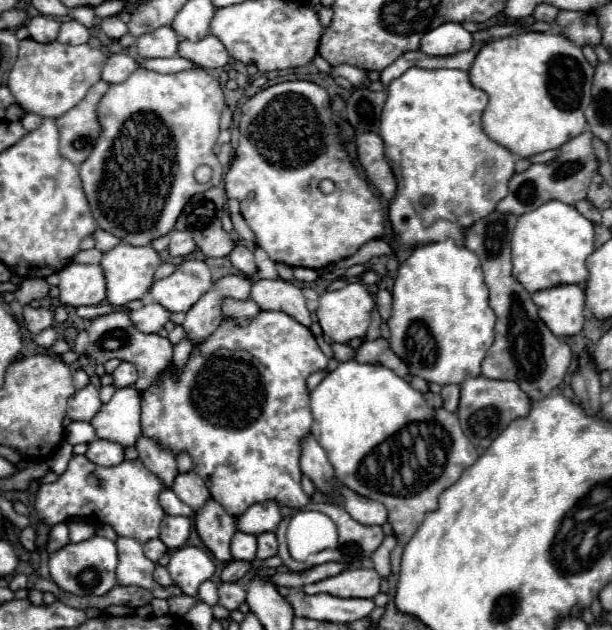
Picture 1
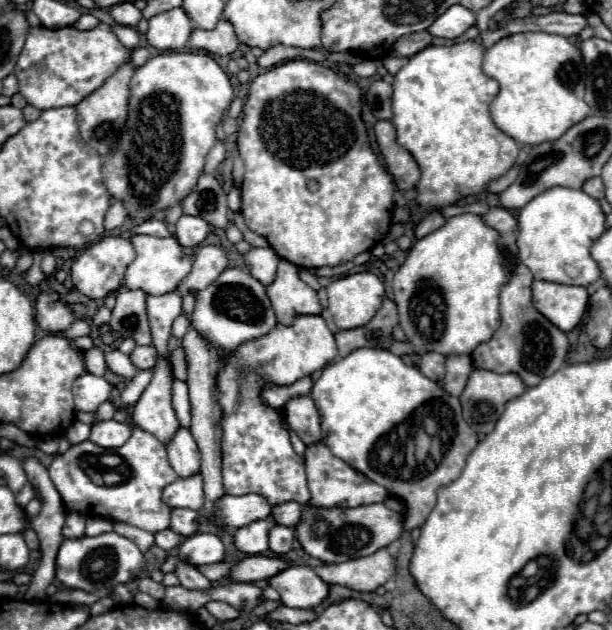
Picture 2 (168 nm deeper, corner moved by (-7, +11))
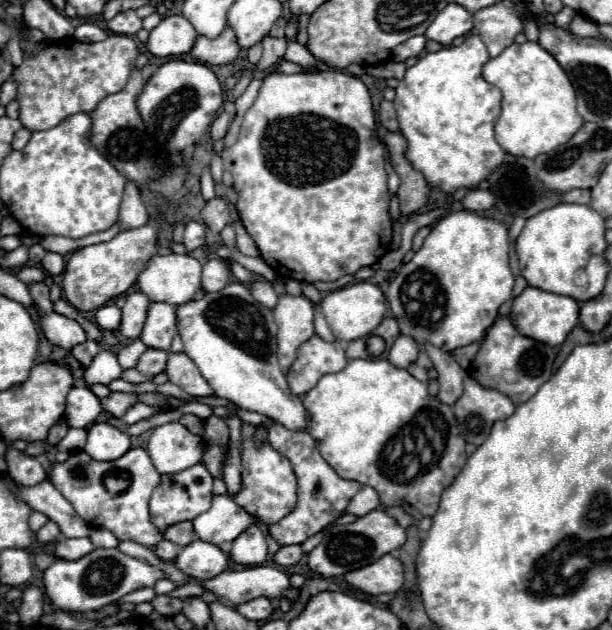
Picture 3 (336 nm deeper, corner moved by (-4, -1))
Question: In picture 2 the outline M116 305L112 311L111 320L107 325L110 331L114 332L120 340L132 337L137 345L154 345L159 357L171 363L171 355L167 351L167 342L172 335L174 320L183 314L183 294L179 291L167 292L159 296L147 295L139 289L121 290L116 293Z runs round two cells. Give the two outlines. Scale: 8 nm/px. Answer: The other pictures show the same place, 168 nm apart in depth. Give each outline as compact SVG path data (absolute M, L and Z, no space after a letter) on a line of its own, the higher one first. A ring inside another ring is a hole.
M139 289L121 290L116 293L116 305L107 325L120 340L132 337L137 345L153 345L147 319L147 294Z
M179 291L167 292L159 296L147 295L147 319L153 338L153 345L162 360L171 363L167 342L172 335L174 320L183 314L183 294Z

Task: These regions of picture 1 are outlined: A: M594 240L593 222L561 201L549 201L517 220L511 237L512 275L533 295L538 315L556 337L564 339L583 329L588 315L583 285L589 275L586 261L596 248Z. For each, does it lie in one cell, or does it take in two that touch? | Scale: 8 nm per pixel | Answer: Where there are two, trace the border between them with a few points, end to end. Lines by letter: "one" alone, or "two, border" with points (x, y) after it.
A: two, border (582, 285), (580, 283), (557, 284), (537, 290), (533, 295)

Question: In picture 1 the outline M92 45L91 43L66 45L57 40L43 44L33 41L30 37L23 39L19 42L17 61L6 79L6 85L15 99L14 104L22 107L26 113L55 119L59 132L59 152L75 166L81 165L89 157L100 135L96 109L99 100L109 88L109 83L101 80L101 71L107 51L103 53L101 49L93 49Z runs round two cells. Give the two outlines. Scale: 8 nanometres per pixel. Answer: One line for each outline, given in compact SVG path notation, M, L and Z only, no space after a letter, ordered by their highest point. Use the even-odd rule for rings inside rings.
M30 37L19 42L17 61L6 79L6 85L15 99L14 104L22 107L26 113L34 113L42 118L56 119L70 111L85 97L89 88L101 80L101 71L107 51L103 53L101 49L93 49L92 45L91 43L66 45L57 40L43 44L33 41Z
M97 81L75 107L55 119L59 132L59 152L75 166L81 165L89 157L100 135L96 109L107 88L109 83Z

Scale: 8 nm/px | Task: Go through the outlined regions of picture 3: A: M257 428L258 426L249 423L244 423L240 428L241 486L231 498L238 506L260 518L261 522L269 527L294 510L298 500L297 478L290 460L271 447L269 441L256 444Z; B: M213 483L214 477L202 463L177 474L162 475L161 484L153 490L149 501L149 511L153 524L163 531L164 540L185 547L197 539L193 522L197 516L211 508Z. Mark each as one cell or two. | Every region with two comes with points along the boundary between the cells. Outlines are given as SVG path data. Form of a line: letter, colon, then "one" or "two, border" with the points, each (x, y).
A: one
B: two, border (192, 522), (190, 520), (179, 521), (169, 525), (163, 531)

